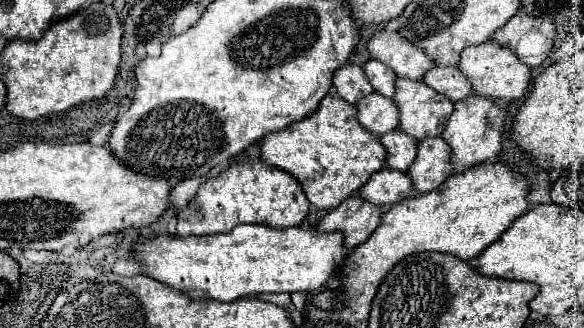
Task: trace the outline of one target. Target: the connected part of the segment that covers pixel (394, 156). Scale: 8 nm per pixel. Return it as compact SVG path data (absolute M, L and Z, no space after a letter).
M400 129L382 135L380 143L386 149L386 167L390 169L406 171L416 159L416 141L406 133L402 133Z

